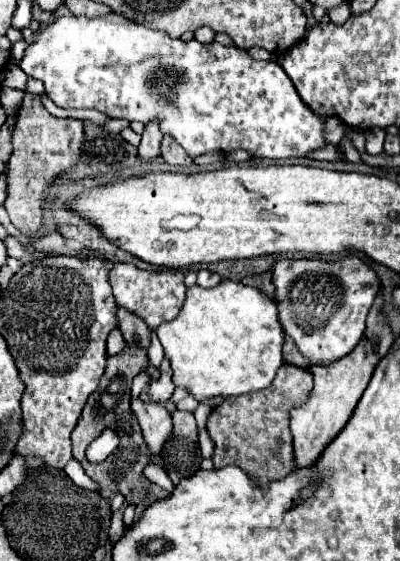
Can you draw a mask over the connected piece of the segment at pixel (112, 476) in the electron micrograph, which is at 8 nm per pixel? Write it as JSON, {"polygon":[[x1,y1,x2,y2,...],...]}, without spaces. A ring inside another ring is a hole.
{"polygon":[[126,347,122,353,108,357,108,365,106,365,106,371,100,379,100,385,88,397,86,407,82,409,82,415,80,415,80,419,72,431,72,457,76,461,80,461,86,475,92,481,96,481,100,495,112,497,114,493,122,493,124,499,134,507,142,505,142,501,148,495,150,479,144,475,144,467,150,463,150,449,148,449,146,441,142,439,140,425,138,425,132,409,130,409,130,387,132,387,132,379,138,373,146,371,146,367,148,367,148,357,146,357,146,351,142,347],[104,429,116,431,120,437,120,445,104,463,92,465,86,461,84,451]]}

